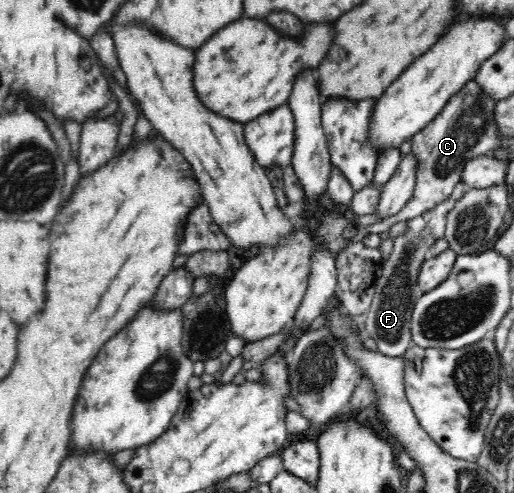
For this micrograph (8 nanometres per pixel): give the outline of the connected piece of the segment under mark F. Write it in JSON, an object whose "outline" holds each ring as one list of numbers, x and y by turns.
{"outline":[[459,181,453,187,453,193,443,203,413,219,407,219,405,233,395,237,392,252,382,266,382,275,376,283,371,305,362,319,365,339,376,352,388,357,402,357,413,344,410,321,413,305,422,295,417,283,422,263,427,259,431,245,437,239,445,239,449,211,454,208,455,202,465,195,467,189,467,185]]}

